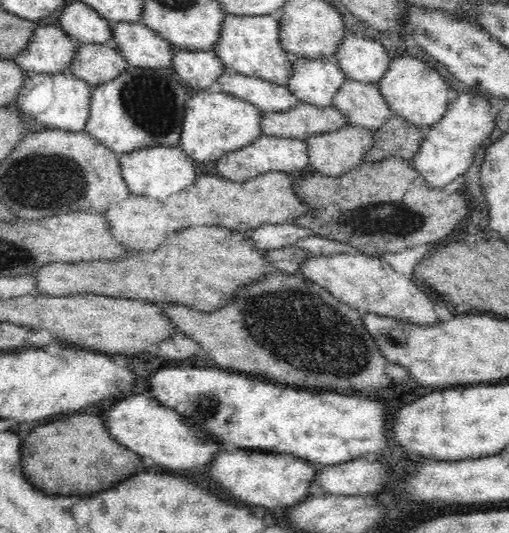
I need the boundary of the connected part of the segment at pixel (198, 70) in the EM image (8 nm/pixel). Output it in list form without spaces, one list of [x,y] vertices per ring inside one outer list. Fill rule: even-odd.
[[[174,49],[171,65],[178,77],[192,87],[208,89],[225,71],[214,50]]]

